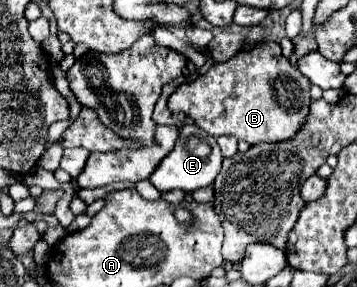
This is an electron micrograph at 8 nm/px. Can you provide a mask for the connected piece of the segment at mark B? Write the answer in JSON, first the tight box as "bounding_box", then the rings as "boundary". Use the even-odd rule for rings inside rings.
{"bounding_box":[167,41,309,145],"boundary":[[[263,41],[229,61],[215,63],[193,83],[179,85],[167,99],[169,111],[187,113],[209,135],[233,135],[249,145],[295,137],[309,113],[309,103],[307,77],[281,55],[281,47],[275,41]]]}

